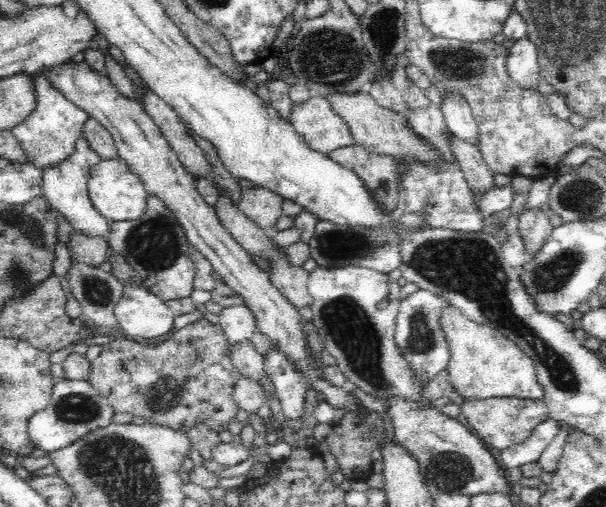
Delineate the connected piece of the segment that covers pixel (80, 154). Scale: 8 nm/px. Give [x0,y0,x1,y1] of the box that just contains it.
[42,134,110,238]

